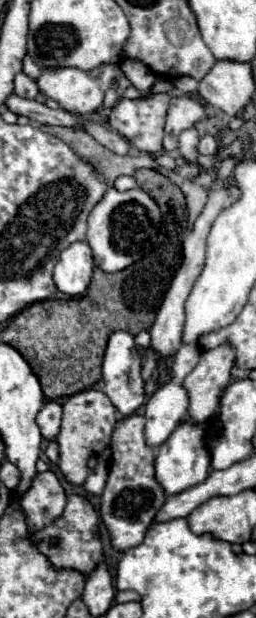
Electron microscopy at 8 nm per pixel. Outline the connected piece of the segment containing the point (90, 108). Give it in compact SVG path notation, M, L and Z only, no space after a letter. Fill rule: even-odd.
M101 65L93 71L81 71L81 69L43 69L41 77L37 79L37 85L39 85L39 93L45 95L47 99L53 99L59 103L59 107L63 107L65 111L69 113L77 113L77 115L91 115L95 113L101 103L103 103L103 97L105 97L105 91L109 87L113 87L113 83L119 79L121 75L121 69L119 65Z

